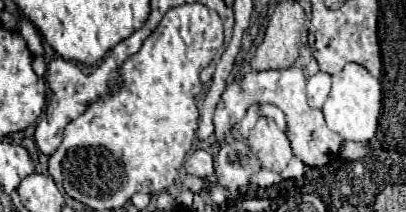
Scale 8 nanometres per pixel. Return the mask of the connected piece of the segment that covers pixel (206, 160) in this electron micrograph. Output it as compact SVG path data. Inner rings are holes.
M195 149L187 159L185 159L185 171L189 175L205 177L213 173L213 157L205 149Z

